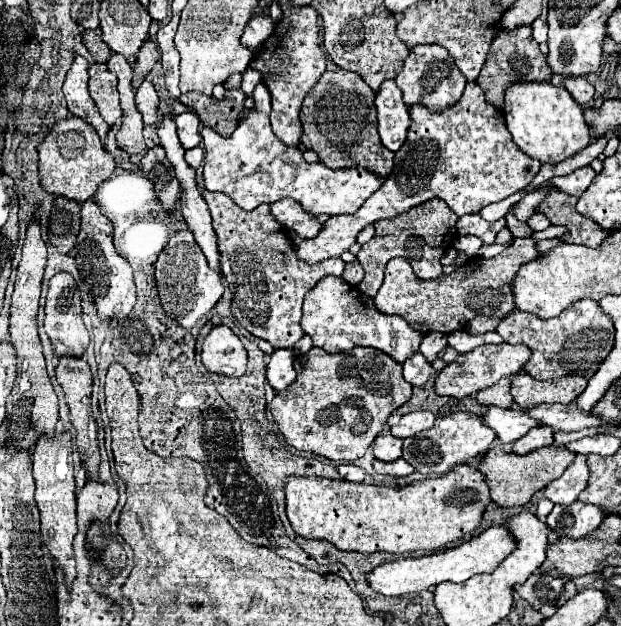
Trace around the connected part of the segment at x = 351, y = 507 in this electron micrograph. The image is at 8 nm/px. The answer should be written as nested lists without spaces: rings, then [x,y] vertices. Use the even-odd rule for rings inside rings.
[[[466,464],[454,466],[448,474],[438,478],[428,478],[422,482],[408,484],[404,488],[386,488],[376,484],[356,484],[346,480],[330,480],[316,476],[288,476],[284,484],[286,494],[286,516],[294,532],[306,540],[326,540],[338,550],[372,554],[378,550],[392,554],[406,554],[414,550],[434,552],[450,542],[474,532],[482,520],[484,508],[490,504],[490,490],[484,476]]]

